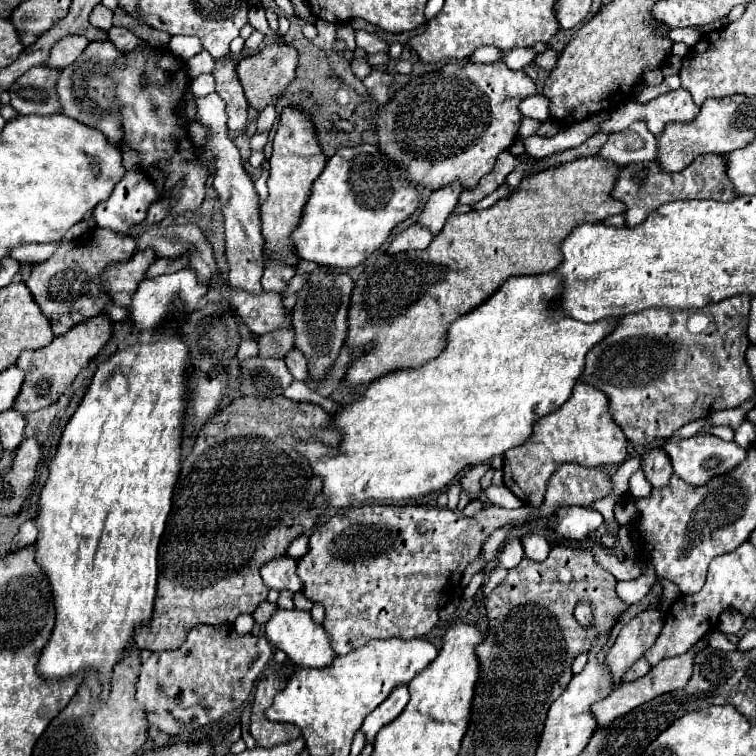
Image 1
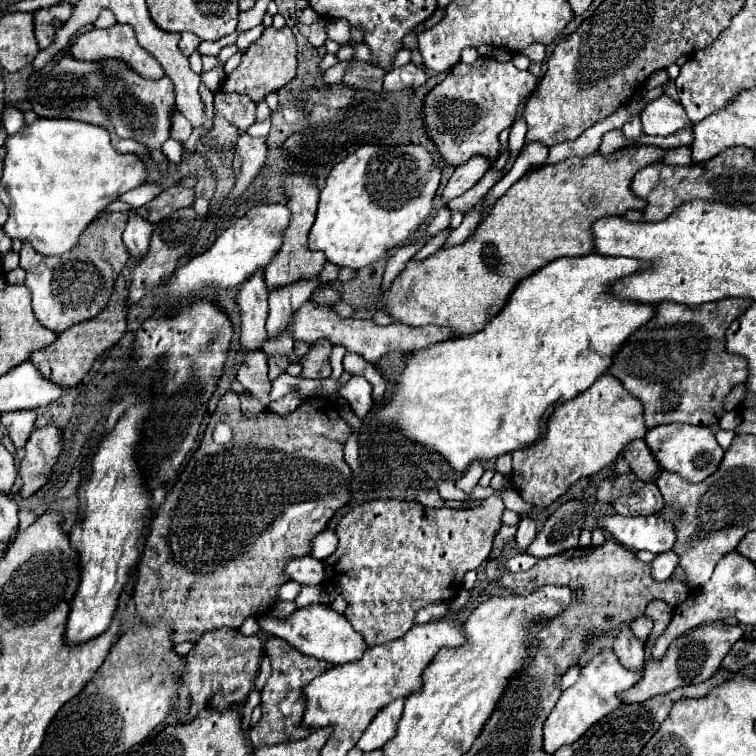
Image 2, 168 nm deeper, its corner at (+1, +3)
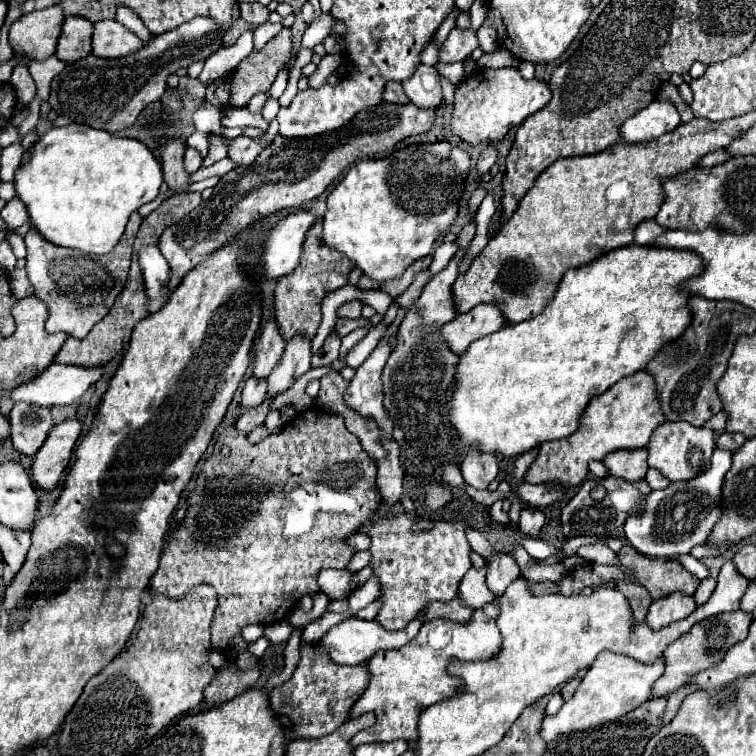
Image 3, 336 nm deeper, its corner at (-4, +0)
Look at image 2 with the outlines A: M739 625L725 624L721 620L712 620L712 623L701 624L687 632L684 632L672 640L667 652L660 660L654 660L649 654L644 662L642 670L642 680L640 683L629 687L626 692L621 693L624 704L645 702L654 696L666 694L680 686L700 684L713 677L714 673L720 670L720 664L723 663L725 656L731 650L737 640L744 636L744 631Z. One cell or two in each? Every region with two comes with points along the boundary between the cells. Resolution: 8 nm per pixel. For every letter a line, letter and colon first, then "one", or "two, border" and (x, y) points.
A: one

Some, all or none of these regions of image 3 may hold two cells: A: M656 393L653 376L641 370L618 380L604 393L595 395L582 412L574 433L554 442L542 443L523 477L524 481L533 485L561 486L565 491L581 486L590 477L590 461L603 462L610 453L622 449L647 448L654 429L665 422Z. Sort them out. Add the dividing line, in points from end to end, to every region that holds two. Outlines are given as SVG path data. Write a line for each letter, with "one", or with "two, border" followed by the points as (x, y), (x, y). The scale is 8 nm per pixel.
A: one

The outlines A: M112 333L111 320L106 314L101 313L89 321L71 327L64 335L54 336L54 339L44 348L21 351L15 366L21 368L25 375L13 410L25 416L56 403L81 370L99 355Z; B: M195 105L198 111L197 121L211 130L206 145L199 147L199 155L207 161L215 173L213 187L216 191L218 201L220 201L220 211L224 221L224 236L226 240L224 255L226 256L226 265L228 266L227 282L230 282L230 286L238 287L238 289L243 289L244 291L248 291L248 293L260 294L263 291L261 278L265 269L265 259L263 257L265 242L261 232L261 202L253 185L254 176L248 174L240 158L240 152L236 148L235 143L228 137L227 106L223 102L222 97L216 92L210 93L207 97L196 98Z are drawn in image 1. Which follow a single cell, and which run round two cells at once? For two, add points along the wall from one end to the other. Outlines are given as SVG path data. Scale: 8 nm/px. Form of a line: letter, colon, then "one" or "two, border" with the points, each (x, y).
A: one
B: one

